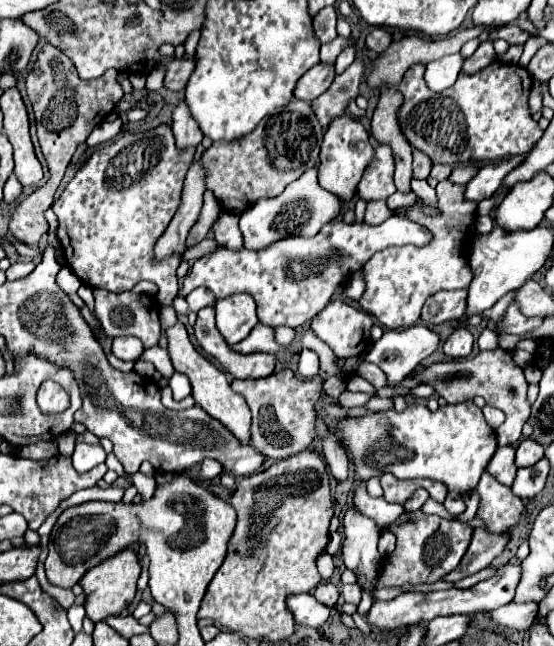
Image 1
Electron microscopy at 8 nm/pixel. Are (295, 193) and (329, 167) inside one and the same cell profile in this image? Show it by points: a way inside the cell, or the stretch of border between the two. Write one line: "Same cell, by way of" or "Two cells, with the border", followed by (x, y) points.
Two cells, with the border (317, 167), (320, 186), (328, 190), (328, 192), (334, 194), (334, 196), (337, 196), (341, 200), (341, 202)

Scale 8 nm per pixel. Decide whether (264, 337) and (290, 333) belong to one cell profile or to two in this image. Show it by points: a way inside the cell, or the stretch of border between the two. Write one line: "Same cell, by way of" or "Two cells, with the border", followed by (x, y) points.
Two cells, with the border (275, 328), (274, 331), (276, 341), (279, 344), (282, 344), (283, 346), (290, 345)

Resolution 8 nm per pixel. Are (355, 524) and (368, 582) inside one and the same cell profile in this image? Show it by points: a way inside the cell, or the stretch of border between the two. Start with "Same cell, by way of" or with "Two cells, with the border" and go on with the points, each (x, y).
Same cell, by way of (365, 560)

